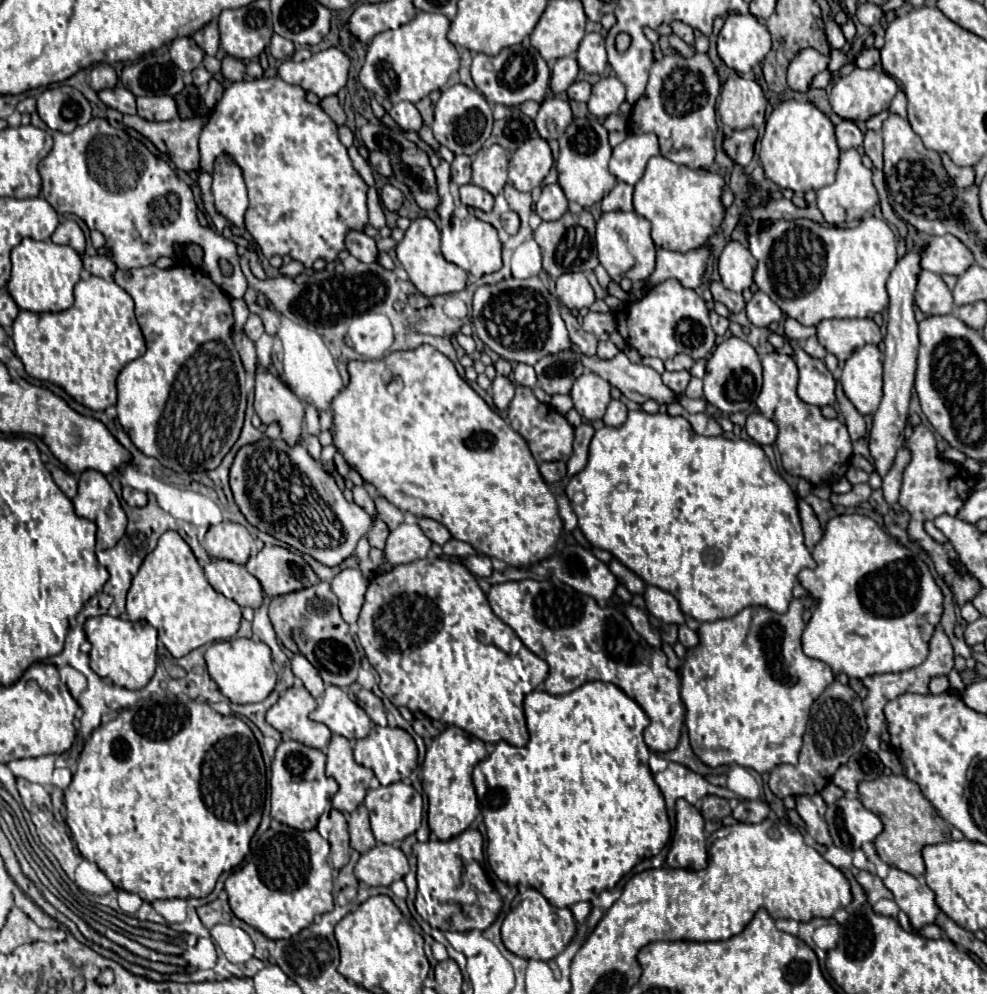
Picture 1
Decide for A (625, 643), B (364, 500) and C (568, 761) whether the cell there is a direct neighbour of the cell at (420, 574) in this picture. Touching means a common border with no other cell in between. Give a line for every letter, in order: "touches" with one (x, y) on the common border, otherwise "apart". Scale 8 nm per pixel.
A: touches (518, 636)
B: apart
C: touches (525, 721)

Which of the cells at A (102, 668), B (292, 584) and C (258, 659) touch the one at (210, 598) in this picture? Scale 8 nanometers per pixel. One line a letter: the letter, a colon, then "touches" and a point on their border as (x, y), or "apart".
A: touches (145, 621)
B: apart
C: touches (221, 640)

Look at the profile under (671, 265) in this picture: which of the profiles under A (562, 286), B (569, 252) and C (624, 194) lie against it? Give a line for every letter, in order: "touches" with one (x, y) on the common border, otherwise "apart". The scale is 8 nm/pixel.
A: apart
B: apart
C: apart

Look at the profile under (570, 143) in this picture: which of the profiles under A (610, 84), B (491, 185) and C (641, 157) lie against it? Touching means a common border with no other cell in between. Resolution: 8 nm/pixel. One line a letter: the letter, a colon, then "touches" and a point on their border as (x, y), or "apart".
A: touches (595, 116)
B: apart
C: touches (608, 166)

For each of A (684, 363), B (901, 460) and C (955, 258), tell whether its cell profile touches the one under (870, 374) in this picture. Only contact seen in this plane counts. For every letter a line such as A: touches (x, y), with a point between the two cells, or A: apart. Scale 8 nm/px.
A: apart
B: apart
C: apart

